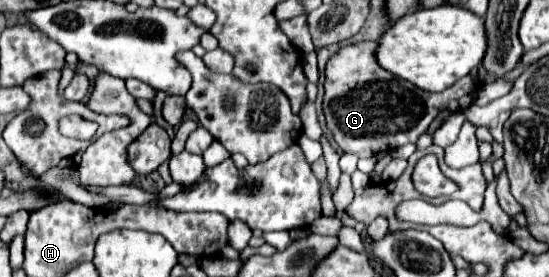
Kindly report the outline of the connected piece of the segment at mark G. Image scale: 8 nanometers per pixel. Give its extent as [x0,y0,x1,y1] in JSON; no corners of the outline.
[322,40,480,158]

